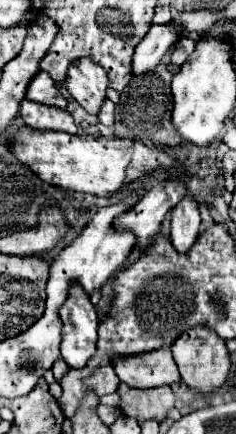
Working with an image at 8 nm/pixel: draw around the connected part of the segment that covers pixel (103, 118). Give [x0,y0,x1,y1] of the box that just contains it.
[99,100,115,126]

